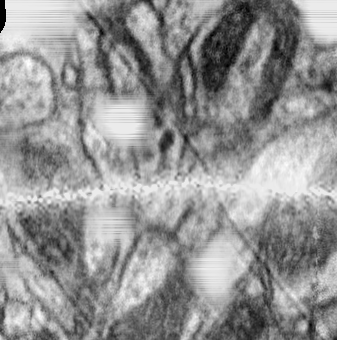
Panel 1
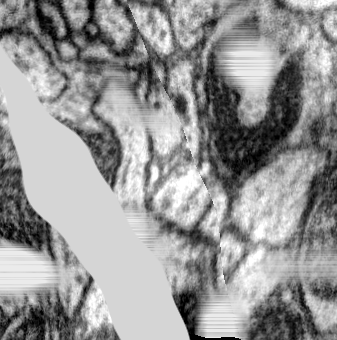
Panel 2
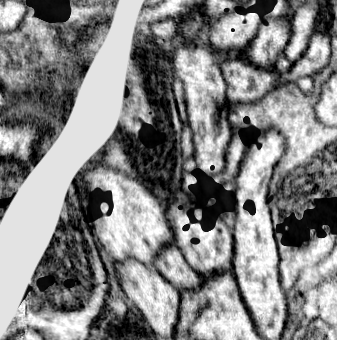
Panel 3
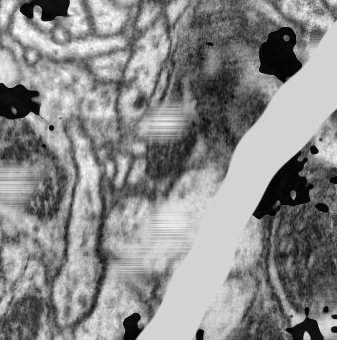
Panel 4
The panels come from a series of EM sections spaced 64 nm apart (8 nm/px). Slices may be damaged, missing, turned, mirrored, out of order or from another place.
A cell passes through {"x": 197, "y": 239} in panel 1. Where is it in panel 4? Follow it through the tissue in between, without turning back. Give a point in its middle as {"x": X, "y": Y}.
{"x": 155, "y": 262}

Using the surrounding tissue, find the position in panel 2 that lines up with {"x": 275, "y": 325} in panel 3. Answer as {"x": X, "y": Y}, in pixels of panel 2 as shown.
{"x": 64, "y": 310}

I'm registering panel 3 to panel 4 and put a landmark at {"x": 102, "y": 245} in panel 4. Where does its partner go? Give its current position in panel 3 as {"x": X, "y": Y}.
{"x": 241, "y": 267}

